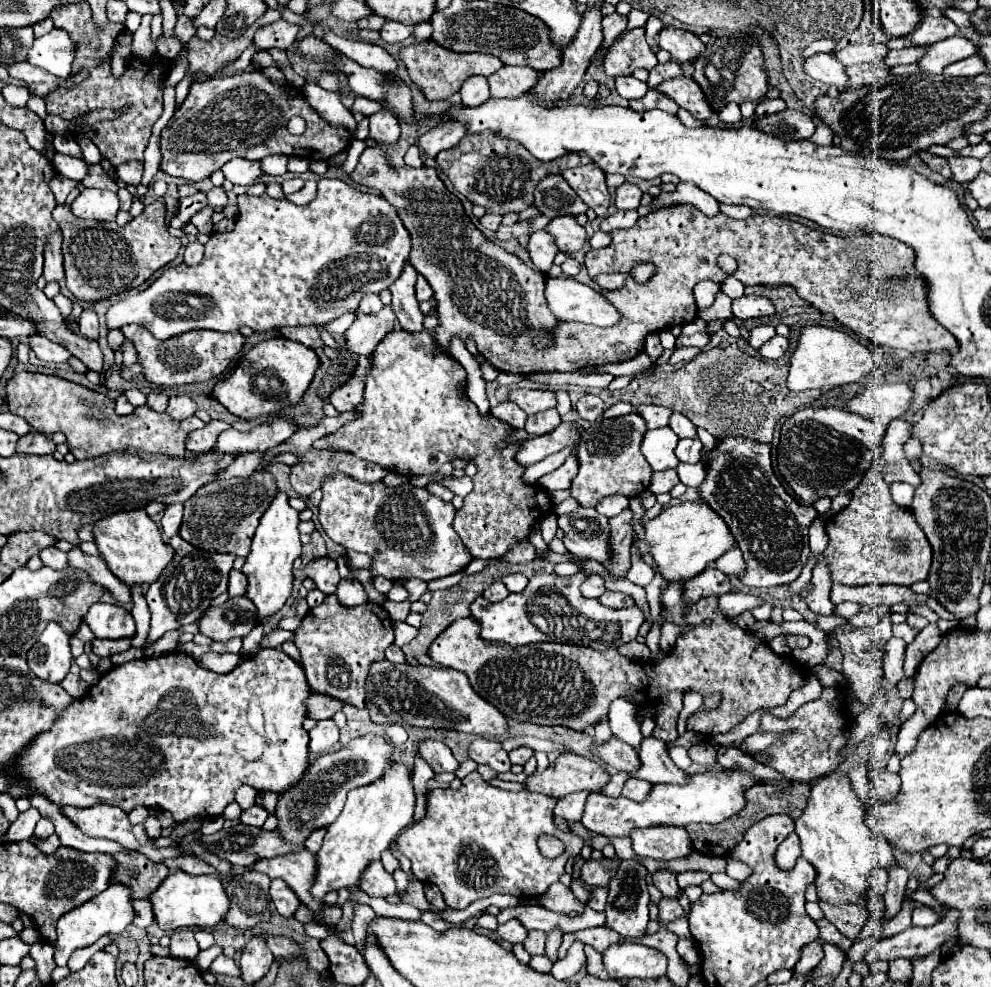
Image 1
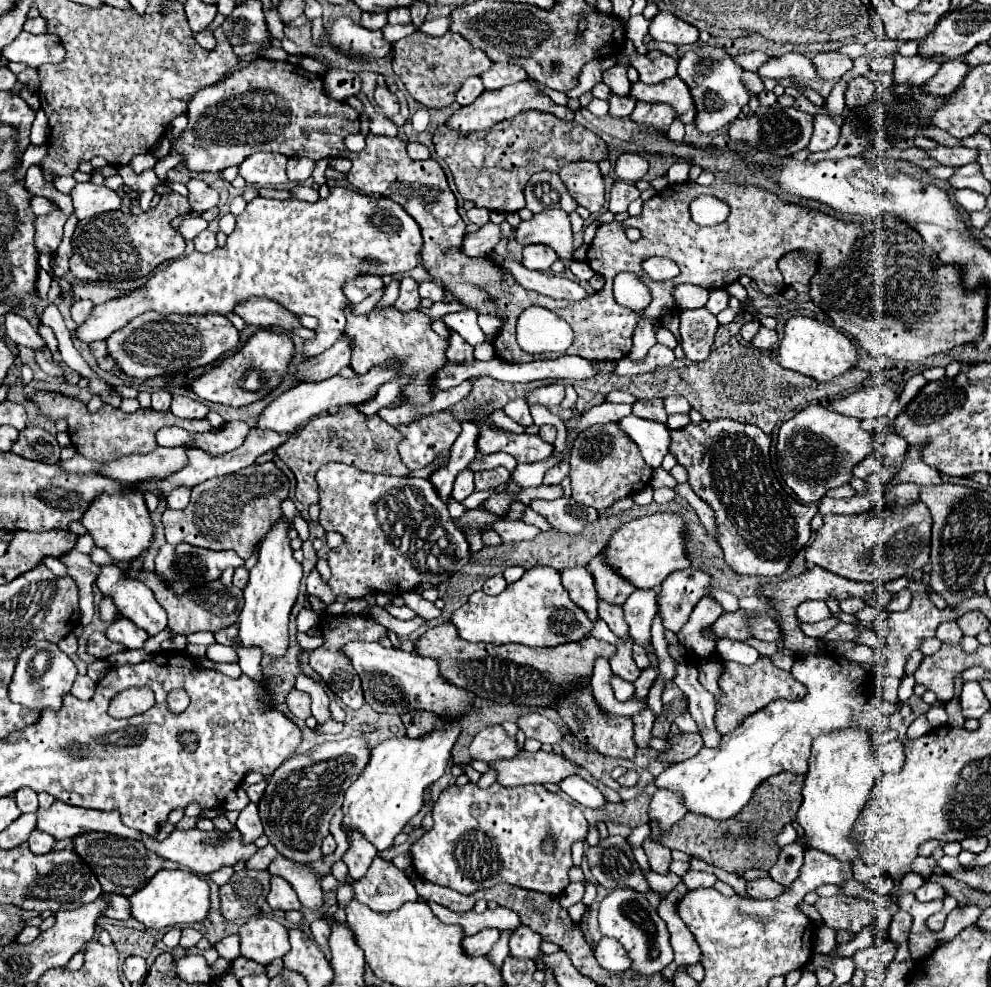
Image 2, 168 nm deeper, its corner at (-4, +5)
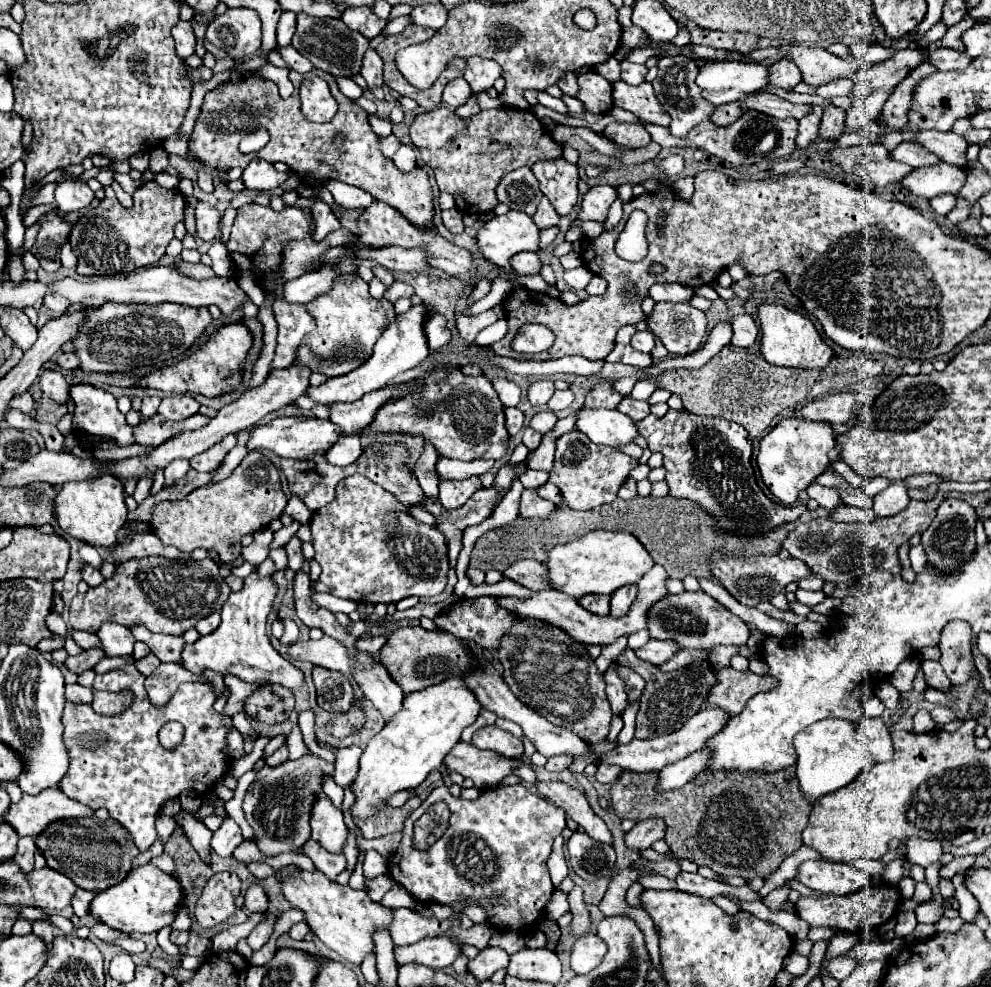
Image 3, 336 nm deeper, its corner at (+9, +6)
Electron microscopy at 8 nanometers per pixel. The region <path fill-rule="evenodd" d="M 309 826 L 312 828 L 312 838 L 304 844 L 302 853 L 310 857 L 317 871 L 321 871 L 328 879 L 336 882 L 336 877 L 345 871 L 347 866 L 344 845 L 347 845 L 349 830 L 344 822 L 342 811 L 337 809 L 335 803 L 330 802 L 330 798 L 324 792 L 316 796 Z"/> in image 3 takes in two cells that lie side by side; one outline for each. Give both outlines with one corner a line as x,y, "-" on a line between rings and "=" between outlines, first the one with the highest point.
322,792
316,796
309,822
312,838
328,852
344,855
344,845
349,837
348,826
344,822
342,811
=
309,839
304,844
302,853
310,857
317,871
321,871
328,879
336,882
336,877
346,869
346,858
344,855
336,855
328,852
322,845
317,844
317,841

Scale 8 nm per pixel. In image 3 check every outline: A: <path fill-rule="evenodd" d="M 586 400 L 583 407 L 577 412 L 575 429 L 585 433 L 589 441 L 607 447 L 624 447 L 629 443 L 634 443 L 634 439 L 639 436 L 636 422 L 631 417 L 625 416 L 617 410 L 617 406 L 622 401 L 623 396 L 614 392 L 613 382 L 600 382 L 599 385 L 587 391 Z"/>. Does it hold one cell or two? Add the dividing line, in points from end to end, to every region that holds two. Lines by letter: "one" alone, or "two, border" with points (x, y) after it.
A: two, border (583, 406), (600, 408), (616, 409)

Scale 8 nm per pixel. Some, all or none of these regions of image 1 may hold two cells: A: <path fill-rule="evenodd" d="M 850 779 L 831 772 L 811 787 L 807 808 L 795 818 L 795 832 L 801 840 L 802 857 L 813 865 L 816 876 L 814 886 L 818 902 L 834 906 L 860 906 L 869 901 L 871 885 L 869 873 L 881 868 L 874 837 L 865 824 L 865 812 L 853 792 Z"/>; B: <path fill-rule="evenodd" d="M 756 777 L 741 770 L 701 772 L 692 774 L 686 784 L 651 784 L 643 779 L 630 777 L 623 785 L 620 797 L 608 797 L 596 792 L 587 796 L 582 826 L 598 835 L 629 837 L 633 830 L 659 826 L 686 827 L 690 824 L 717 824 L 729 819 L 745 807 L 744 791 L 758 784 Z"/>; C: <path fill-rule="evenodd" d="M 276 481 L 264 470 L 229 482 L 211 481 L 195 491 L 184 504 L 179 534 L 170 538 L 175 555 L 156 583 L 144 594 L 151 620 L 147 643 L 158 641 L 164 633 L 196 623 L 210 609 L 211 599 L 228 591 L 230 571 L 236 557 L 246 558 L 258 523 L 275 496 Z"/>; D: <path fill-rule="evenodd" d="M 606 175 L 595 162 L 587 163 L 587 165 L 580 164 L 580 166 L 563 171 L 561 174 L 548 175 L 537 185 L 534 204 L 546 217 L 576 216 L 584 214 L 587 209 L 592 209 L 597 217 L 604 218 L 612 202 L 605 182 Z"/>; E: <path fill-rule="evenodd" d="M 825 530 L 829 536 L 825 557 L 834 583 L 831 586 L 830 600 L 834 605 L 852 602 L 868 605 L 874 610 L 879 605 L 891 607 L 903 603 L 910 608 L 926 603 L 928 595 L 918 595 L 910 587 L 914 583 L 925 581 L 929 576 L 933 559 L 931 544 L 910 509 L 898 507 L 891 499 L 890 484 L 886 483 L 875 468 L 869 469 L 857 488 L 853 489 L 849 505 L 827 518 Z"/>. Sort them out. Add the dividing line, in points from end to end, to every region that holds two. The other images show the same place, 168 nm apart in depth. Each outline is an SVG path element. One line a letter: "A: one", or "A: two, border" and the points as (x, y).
A: one
B: two, border (653, 784), (647, 798), (642, 802), (636, 802), (621, 796)
C: two, border (177, 534), (196, 548), (209, 552), (232, 553), (236, 556)
D: two, border (561, 174), (574, 191), (589, 208)
E: two, border (834, 584), (892, 583), (909, 587)

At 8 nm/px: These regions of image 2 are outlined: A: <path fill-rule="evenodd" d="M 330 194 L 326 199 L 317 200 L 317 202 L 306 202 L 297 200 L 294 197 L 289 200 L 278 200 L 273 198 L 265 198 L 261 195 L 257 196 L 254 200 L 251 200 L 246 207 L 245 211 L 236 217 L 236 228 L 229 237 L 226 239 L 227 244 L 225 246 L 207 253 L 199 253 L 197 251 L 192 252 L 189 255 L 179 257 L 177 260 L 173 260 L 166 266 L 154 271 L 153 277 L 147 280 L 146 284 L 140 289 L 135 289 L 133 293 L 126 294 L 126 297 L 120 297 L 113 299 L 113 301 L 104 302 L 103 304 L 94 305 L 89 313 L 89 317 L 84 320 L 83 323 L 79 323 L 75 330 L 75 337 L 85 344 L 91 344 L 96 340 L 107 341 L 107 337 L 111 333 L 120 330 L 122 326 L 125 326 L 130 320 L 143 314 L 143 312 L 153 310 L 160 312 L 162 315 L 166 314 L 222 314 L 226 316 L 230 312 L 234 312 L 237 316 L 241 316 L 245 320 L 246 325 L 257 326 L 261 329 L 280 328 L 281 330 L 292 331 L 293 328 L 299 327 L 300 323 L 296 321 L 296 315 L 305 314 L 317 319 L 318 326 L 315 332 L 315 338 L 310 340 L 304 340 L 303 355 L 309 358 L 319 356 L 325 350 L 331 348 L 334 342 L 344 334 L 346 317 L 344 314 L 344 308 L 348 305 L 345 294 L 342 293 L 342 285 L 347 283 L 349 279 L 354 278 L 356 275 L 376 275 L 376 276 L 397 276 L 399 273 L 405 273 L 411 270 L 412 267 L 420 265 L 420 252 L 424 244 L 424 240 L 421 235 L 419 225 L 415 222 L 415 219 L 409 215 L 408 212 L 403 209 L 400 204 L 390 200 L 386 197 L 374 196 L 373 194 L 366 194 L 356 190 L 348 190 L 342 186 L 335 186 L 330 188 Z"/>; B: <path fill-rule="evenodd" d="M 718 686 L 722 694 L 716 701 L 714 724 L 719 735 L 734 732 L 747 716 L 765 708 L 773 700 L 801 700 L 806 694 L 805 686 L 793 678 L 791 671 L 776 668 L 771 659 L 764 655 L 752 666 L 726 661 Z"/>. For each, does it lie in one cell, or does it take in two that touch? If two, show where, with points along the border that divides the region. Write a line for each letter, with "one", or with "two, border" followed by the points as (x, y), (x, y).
A: two, border (233, 311), (233, 307), (239, 301), (257, 296), (273, 299), (295, 315)
B: one

